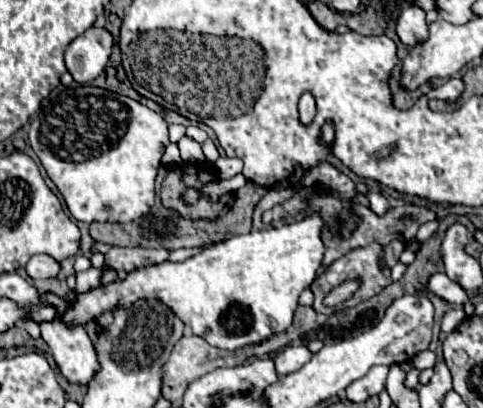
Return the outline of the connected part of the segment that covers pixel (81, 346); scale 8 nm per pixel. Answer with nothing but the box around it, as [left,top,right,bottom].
[40,320,100,386]

